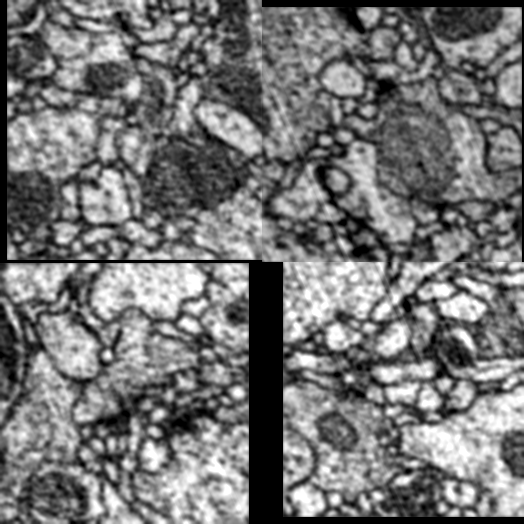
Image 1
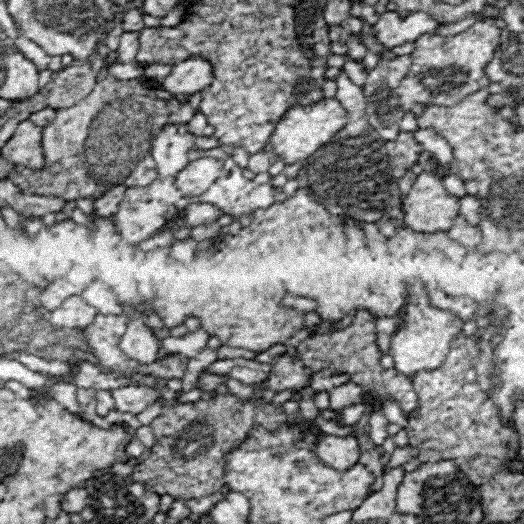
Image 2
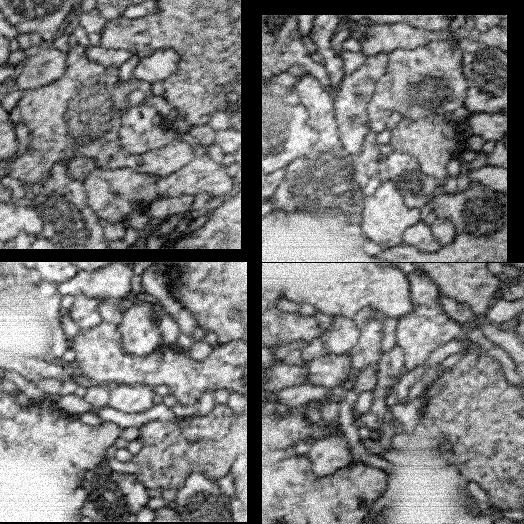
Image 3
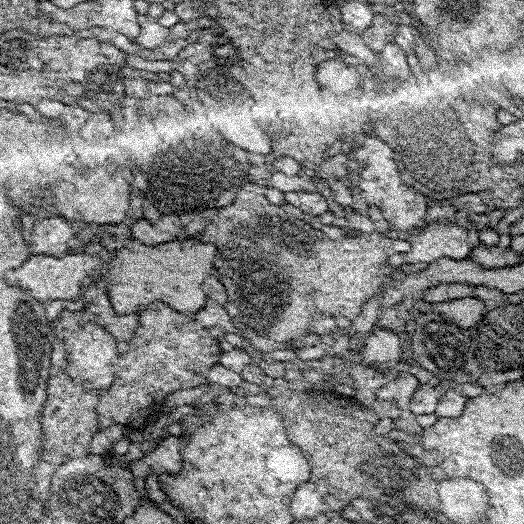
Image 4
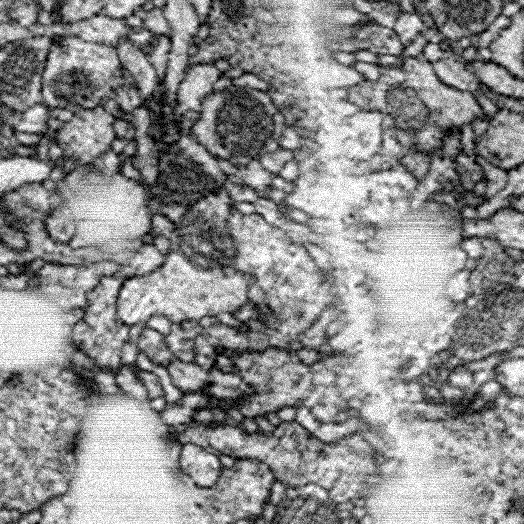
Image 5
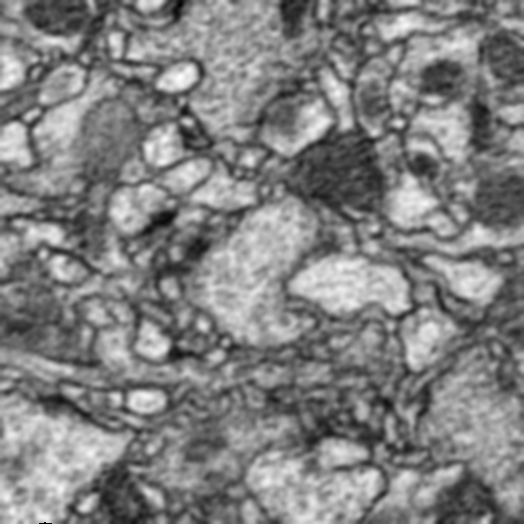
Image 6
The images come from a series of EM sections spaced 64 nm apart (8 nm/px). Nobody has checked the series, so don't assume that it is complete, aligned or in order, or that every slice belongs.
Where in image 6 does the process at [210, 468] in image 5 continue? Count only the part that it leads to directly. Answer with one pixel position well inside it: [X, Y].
[335, 451]

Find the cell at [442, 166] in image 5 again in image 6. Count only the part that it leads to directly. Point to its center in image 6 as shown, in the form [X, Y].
[92, 239]

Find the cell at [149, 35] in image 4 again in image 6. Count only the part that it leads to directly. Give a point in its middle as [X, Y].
[389, 28]

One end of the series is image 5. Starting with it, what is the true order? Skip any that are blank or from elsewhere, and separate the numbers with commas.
5, 3, 6, 2, 1, 4

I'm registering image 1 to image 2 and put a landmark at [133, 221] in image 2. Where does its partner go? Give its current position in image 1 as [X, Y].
[399, 225]

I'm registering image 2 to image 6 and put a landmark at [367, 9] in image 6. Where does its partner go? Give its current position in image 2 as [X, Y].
[379, 10]

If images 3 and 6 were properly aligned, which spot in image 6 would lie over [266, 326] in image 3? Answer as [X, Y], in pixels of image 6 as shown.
[266, 325]

